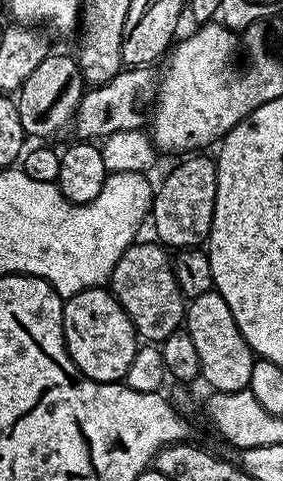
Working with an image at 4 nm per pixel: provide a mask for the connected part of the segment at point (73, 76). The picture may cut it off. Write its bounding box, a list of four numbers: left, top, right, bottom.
[16,53,84,137]

